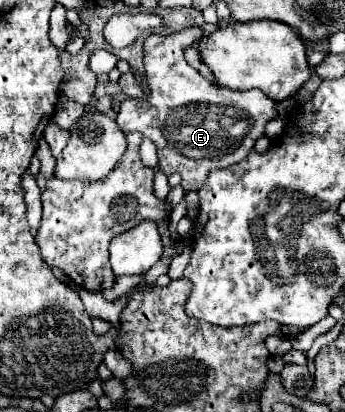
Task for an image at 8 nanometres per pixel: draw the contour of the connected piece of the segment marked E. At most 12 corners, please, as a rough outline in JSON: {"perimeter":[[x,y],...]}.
{"perimeter":[[149,35],[151,93],[125,99],[123,133],[197,191],[277,117],[259,89],[215,87],[185,61],[201,35]]}

